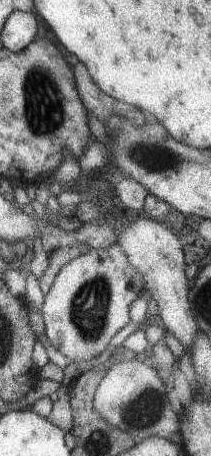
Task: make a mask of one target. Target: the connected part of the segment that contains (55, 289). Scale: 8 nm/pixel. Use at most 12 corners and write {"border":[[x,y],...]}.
{"border":[[117,242],[60,268],[43,334],[72,363],[131,321],[142,273]]}

